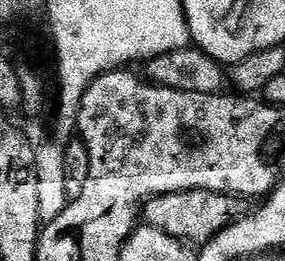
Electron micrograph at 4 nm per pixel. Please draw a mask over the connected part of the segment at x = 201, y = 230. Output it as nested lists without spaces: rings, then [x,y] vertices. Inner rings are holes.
[[[207,190],[172,192],[151,198],[145,203],[144,222],[145,225],[156,228],[168,236],[179,238],[183,244],[195,244],[194,242],[205,244],[243,217],[242,206],[244,206],[243,199],[233,194]]]

